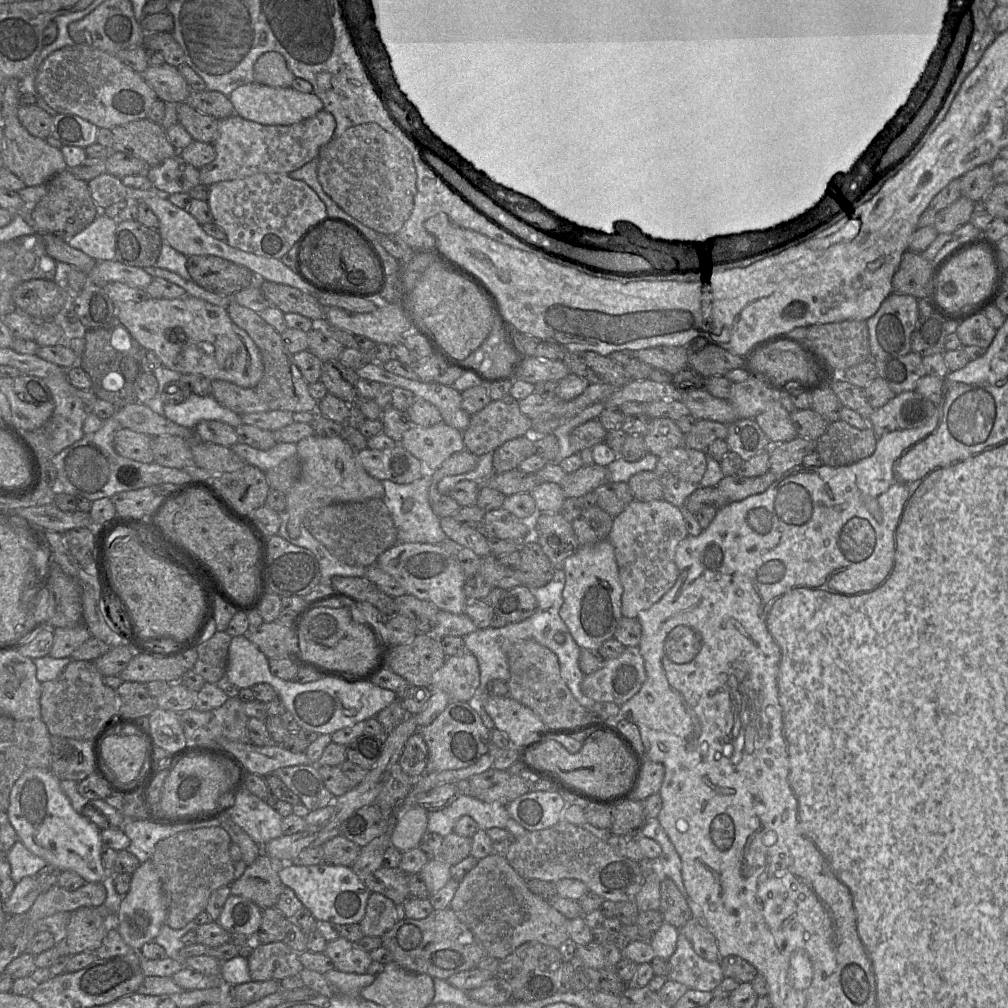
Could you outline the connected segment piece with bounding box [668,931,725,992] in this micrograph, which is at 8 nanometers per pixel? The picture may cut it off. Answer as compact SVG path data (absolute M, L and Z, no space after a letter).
M680 931L676 950L668 964L668 979L682 983L690 990L712 992L725 977L719 961L700 957Z

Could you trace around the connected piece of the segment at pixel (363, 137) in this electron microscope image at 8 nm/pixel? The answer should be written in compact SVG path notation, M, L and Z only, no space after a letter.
M375 123L348 128L319 152L318 180L347 214L379 234L397 234L410 217L417 192L416 170L408 150Z

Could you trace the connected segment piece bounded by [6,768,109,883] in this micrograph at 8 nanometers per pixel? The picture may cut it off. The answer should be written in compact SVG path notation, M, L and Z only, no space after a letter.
M30 768L25 770L11 788L7 817L20 841L32 854L44 859L59 870L70 870L80 875L85 882L102 883L108 871L102 864L103 843L100 830L84 816L77 813L60 786L60 780L50 769Z

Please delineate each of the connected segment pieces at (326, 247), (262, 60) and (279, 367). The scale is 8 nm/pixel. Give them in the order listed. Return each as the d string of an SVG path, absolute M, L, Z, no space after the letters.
M329 222L311 234L303 243L298 259L309 277L334 288L371 292L383 282L384 270L378 254L358 230L345 222Z
M278 52L262 54L254 66L254 82L276 88L289 88L296 77Z
M230 299L226 307L232 321L244 330L258 347L262 362L263 376L252 388L244 388L227 380L211 380L212 396L224 407L237 414L285 410L291 412L315 412L318 402L309 392L309 383L294 363L292 354L285 348L281 333L268 324L259 314Z

